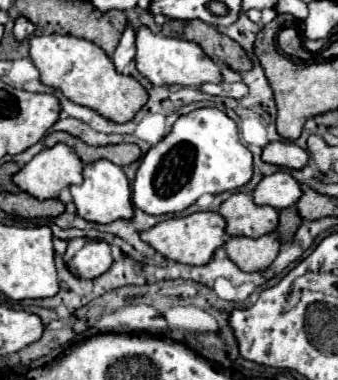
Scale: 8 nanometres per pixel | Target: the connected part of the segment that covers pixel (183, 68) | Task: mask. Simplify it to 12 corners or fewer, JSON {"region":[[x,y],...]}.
{"region":[[135,31],[137,71],[153,85],[221,83],[195,43]]}

